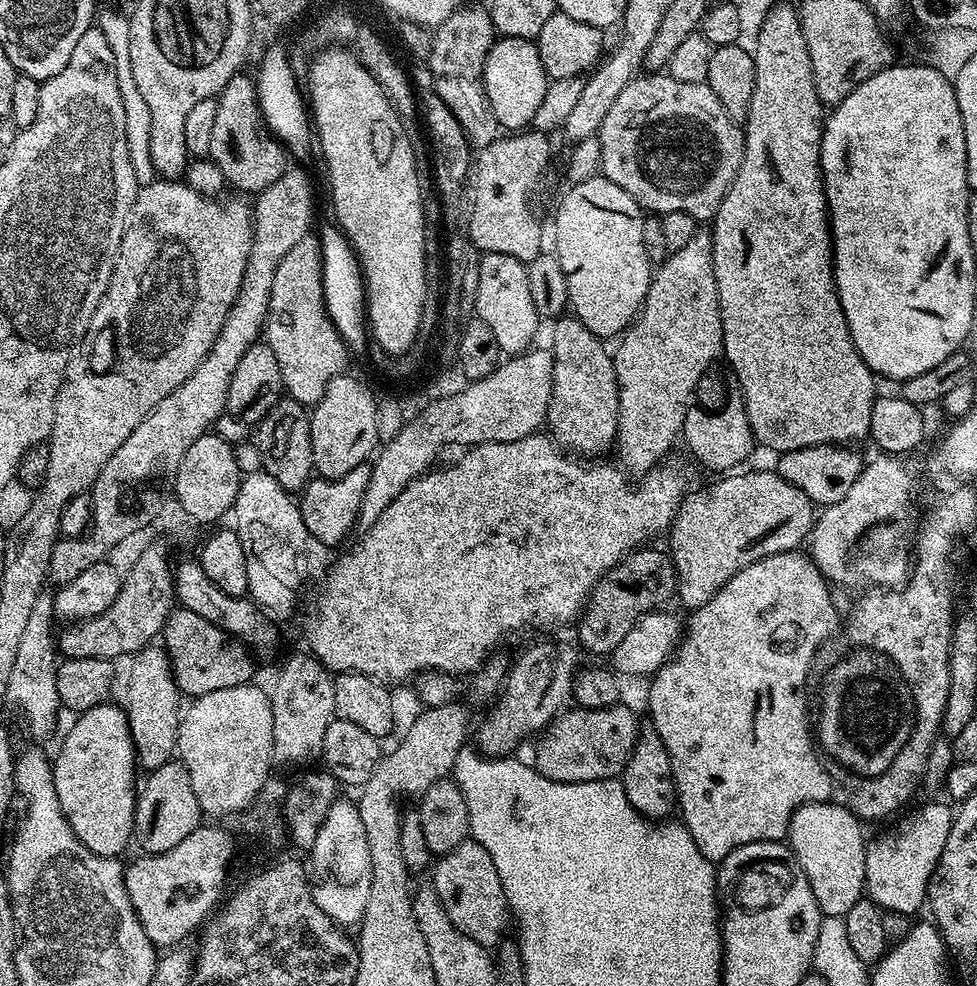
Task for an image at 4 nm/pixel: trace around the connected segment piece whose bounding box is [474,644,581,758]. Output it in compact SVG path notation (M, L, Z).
M532 644L514 660L508 669L502 695L495 701L496 709L481 722L480 729L477 732L475 729L474 732L477 744L475 747L483 755L489 758L504 758L515 753L512 751L531 732L536 734L547 728L557 713L569 703L572 681L581 663L581 653L573 648L568 644Z

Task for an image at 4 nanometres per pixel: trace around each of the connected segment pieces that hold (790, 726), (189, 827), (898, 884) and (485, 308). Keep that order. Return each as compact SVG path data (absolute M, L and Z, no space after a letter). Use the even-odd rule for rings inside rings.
M793 550L791 552L779 552L773 556L767 556L762 558L758 562L754 562L750 566L746 566L738 574L734 574L724 583L724 585L719 588L714 595L710 598L710 602L706 602L700 608L695 609L691 613L692 616L686 620L686 627L682 632L682 639L674 653L674 655L669 659L668 663L662 665L662 667L654 673L651 677L650 683L652 685L648 688L648 712L652 715L651 727L655 732L660 735L662 742L666 746L666 750L670 754L670 762L672 763L672 776L676 779L676 798L678 801L678 812L681 812L684 817L682 817L682 823L685 828L687 828L688 833L694 838L694 842L698 846L698 850L702 850L702 854L708 860L713 862L719 862L726 859L728 855L735 850L735 848L741 848L743 844L753 844L759 840L774 840L777 842L783 841L788 834L788 827L792 821L792 816L800 809L804 804L827 804L833 799L832 796L832 780L828 777L828 772L826 769L820 765L820 760L816 757L818 755L817 749L814 747L814 728L810 723L808 724L808 704L804 701L804 683L808 680L808 671L812 668L812 659L816 656L816 651L831 638L836 632L836 627L840 624L840 616L836 613L836 604L832 601L833 589L830 587L829 581L825 580L824 575L818 570L818 566L811 558L811 555L804 550Z
M173 758L166 761L162 766L151 769L145 776L148 777L145 780L143 777L136 798L135 843L140 843L144 847L141 849L145 853L174 850L174 846L178 846L178 842L182 842L182 838L186 838L186 834L194 834L194 830L201 827L202 824L202 813L198 806L198 798L194 795L194 786L190 786L190 774L179 759Z
M926 804L902 819L892 830L865 845L864 885L867 899L883 911L907 916L925 905L928 883L940 861L952 829L954 812L944 804Z
M510 254L481 255L481 270L478 273L478 290L474 297L474 312L494 330L494 338L498 338L498 346L504 354L523 354L533 347L532 339L542 324L538 310L534 310L534 302L530 298L530 282L526 265L518 258L510 258Z

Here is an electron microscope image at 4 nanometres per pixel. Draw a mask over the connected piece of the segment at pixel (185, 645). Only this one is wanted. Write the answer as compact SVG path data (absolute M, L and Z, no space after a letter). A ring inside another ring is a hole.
M177 607L168 615L162 633L162 647L172 663L172 677L185 697L230 690L230 686L242 686L253 679L254 656L248 645L214 626L214 622L202 618L202 614L194 614L194 610Z

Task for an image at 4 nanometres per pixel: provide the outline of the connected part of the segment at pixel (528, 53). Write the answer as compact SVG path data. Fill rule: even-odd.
M500 36L493 43L484 67L484 89L501 129L527 129L538 105L542 103L542 98L546 98L549 83L548 75L544 73L540 61L540 51L536 49L533 41Z

